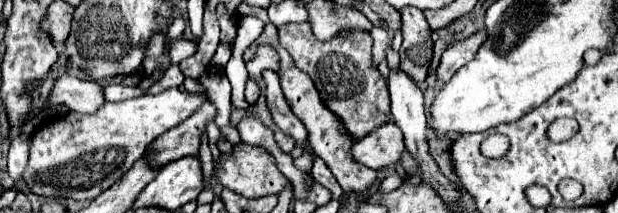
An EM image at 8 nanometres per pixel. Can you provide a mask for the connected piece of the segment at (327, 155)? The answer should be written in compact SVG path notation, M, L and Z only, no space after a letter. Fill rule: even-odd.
M272 23L265 25L263 35L259 37L254 43L252 43L245 53L243 53L243 59L250 61L257 50L259 44L269 43L273 45L273 49L277 49L279 53L279 61L281 61L281 73L279 73L279 81L281 81L281 89L283 89L283 95L291 107L291 111L303 121L307 133L309 133L309 143L313 147L313 151L325 161L325 165L329 165L331 173L335 175L335 179L339 181L339 185L343 187L343 191L355 191L355 193L361 193L365 189L371 187L371 183L375 181L377 173L365 165L357 165L357 161L353 161L353 157L349 157L349 145L353 145L355 137L349 137L349 133L345 133L345 127L341 125L341 119L331 111L331 109L325 109L325 103L321 101L321 95L317 93L311 77L307 73L301 73L291 55L279 45L278 28Z

